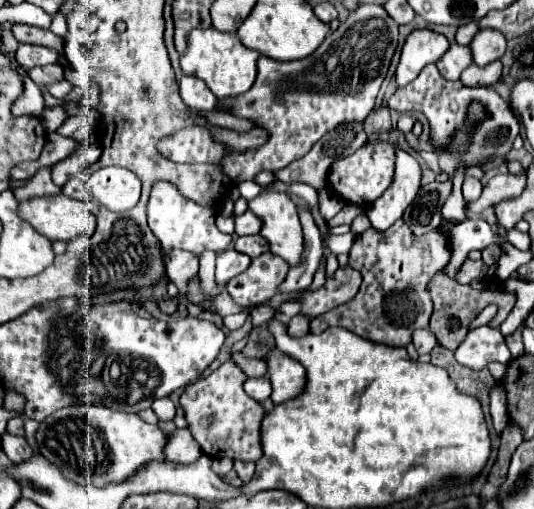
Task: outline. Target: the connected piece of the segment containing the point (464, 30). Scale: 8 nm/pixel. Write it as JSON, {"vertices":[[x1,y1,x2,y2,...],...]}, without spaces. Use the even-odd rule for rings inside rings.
{"vertices":[[466,23,466,25,460,25,458,31,456,31,456,43,460,45,470,45,474,33,478,31,478,25,476,23]]}

